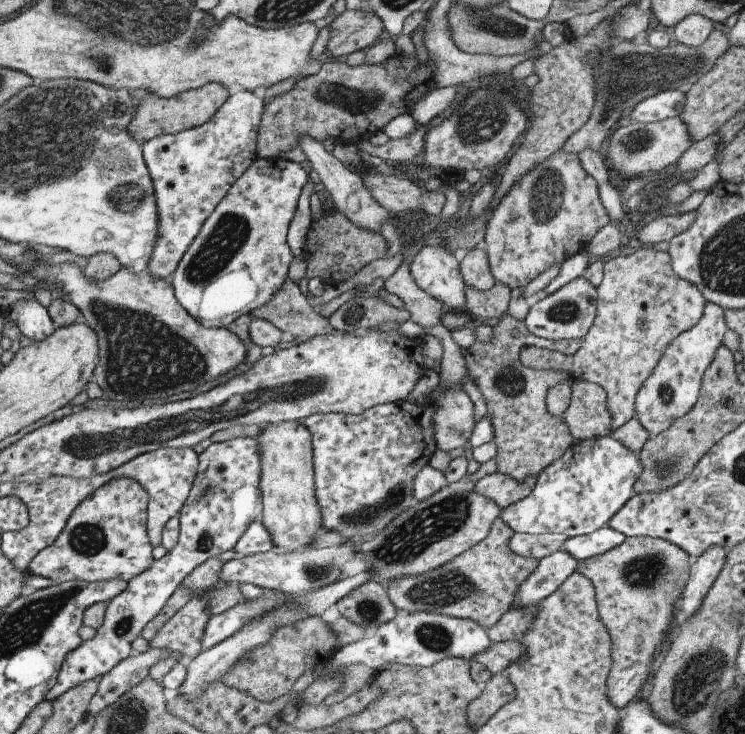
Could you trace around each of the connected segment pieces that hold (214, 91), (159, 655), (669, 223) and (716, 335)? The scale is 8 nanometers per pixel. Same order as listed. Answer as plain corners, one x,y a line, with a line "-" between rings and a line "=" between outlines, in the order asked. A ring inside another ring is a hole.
208,83
170,98
160,98
156,94
147,93
134,108
133,117
128,124
128,134
143,143
160,135
178,134
183,130
200,126
216,114
216,110
226,102
228,97
226,87
216,83
=
154,649
145,653
132,653
130,657
119,662
110,672
102,675
100,686
88,706
89,714
98,716
104,708
112,706
122,694
146,680
152,667
156,667
158,662
166,660
168,656
176,656
178,662
182,659
182,654
177,651
=
696,209
689,212
669,216
657,216
650,220
644,228
638,230
638,238
648,247
652,247
662,240
672,240
680,232
686,230
696,218
=
707,302
700,322
668,345
652,374
640,386
640,392
635,400
635,416
640,426
643,426
650,436
664,432
677,418
688,414
698,402
704,372
712,364
727,329
724,309

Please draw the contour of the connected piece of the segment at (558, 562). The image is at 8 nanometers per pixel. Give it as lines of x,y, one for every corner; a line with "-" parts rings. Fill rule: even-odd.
558,550
540,559
534,570
516,590
515,608
530,608
546,600
565,580
577,570
579,561
564,550

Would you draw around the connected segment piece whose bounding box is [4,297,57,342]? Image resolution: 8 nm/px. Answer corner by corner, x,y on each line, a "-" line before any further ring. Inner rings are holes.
35,299
18,300
11,304
4,315
6,319
14,320
20,332
34,342
42,342
57,329
50,318
47,308

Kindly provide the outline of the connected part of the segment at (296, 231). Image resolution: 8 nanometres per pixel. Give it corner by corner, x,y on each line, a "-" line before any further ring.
308,177
306,186
302,188
300,192
300,198
298,200
298,207
295,216
288,228
287,241
288,246
294,256
303,254
303,247
305,245
306,234
311,227
311,210
310,210
310,198
313,192
313,188
317,183
313,179

